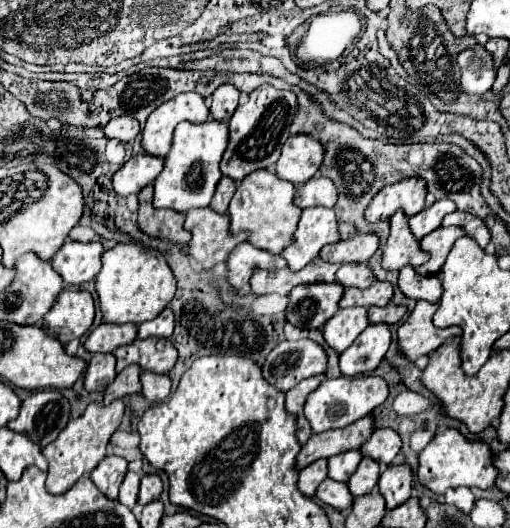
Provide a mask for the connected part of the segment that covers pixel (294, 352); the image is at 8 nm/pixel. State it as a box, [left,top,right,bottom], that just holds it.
[262,341,326,391]

